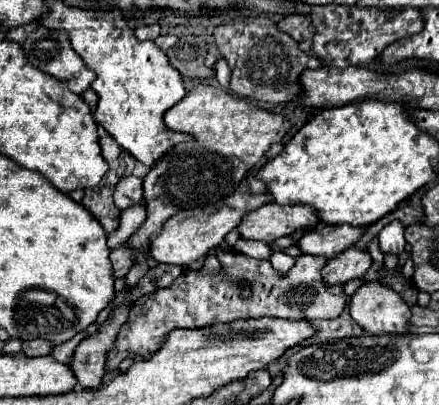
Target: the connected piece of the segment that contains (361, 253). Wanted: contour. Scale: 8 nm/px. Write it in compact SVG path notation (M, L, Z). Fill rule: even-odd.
M349 247L347 251L343 251L327 261L327 265L323 267L323 277L325 277L327 285L337 285L337 283L343 285L351 279L361 279L367 273L367 269L371 267L371 263L373 263L373 259L371 259L369 251Z

